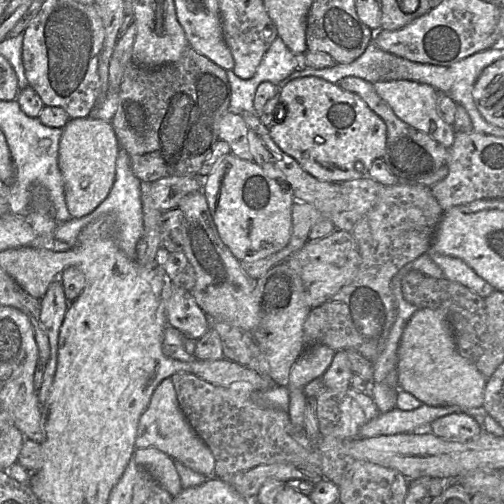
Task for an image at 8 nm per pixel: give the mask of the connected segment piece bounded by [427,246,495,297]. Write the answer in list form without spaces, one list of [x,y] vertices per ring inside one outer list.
[[[432,246],[427,255],[442,269],[444,278],[462,284],[483,297],[495,290],[462,259],[441,255]]]

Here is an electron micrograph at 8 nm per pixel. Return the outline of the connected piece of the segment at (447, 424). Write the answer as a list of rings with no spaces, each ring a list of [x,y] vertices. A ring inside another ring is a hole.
[[[464,411],[434,420],[429,429],[431,433],[445,441],[458,443],[475,439],[483,430],[481,424]]]

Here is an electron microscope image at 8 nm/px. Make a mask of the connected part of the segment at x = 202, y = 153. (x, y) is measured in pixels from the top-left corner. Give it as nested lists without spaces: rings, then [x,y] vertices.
[[[186,47],[181,57],[172,63],[162,65],[157,68],[146,68],[135,65],[128,66],[124,71],[124,76],[118,93],[118,107],[111,120],[116,138],[120,147],[125,149],[131,160],[132,171],[141,182],[155,182],[166,177],[198,175],[203,162],[213,151],[218,138],[218,125],[222,116],[229,110],[231,97],[231,87],[228,81],[226,70],[216,65],[207,57],[197,53],[191,47]]]

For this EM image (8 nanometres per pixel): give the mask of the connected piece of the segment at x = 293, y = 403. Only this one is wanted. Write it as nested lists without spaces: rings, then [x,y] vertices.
[[[322,344],[308,346],[293,363],[287,384],[289,391],[288,416],[291,423],[304,431],[304,411],[306,396],[304,387],[319,378],[332,362],[335,351]]]

